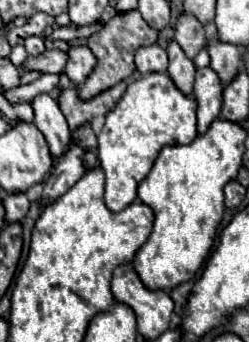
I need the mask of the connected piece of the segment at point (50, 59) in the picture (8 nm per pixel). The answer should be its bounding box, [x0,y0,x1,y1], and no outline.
[19,50,67,72]

